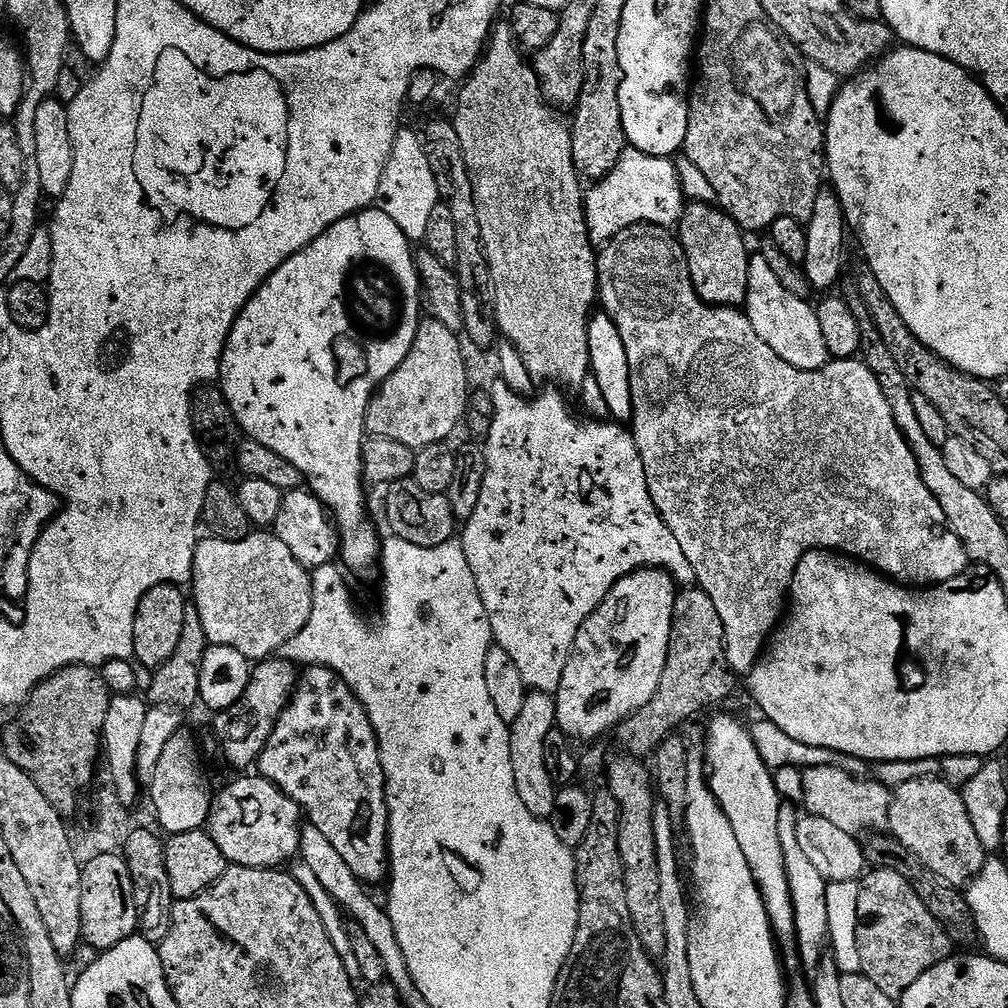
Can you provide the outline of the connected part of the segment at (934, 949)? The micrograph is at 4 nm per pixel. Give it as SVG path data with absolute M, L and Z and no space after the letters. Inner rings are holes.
M878 868L869 871L860 880L858 951L862 957L860 971L864 976L870 978L870 982L874 982L874 986L882 989L886 993L886 998L899 1001L900 996L906 994L906 990L910 990L910 986L914 986L914 982L918 982L918 978L922 978L922 974L926 974L926 970L930 970L930 966L938 966L938 962L953 955L954 945L946 934L946 930L942 930L938 918L934 918L934 914L930 914L930 910L926 910L922 898L918 898L918 894L914 894L914 886L910 886L910 882L906 882L906 878L902 878L902 874L898 874L894 870Z

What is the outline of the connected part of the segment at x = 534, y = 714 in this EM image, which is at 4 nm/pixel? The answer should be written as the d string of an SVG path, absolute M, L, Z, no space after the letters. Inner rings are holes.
M529 691L522 714L510 726L510 762L514 766L514 786L518 786L518 798L530 814L550 818L554 814L558 785L546 770L546 737L556 728L556 701L549 693Z

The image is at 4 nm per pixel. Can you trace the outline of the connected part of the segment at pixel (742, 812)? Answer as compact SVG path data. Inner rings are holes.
M732 716L714 717L708 724L706 768L710 773L708 785L726 818L730 818L730 826L734 826L734 835L738 838L738 846L742 846L746 866L750 866L750 874L754 874L754 882L764 899L772 934L782 953L783 967L788 970L801 967L796 938L796 907L792 901L792 883L788 877L790 857L782 854L780 837L782 797L772 777L773 769L764 761L762 754L758 754L758 746L752 740L749 725L744 725Z

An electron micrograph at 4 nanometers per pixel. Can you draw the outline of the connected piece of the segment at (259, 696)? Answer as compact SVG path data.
M269 658L259 661L253 667L250 674L250 686L246 686L246 694L234 706L215 713L216 740L224 751L224 756L236 768L248 770L257 763L266 750L266 742L270 742L270 734L274 734L274 728L280 715L286 710L296 692L298 683L297 665L288 660Z

